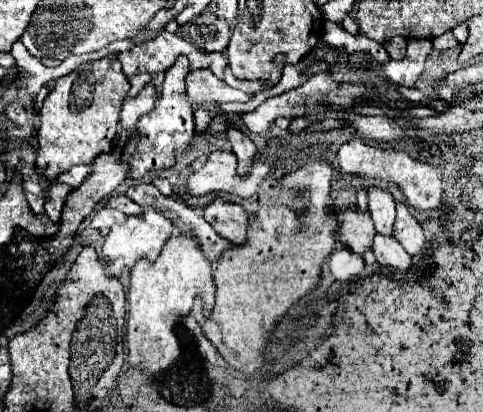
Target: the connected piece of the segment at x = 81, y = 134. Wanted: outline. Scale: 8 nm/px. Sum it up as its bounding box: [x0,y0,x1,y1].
[36,56,130,182]

